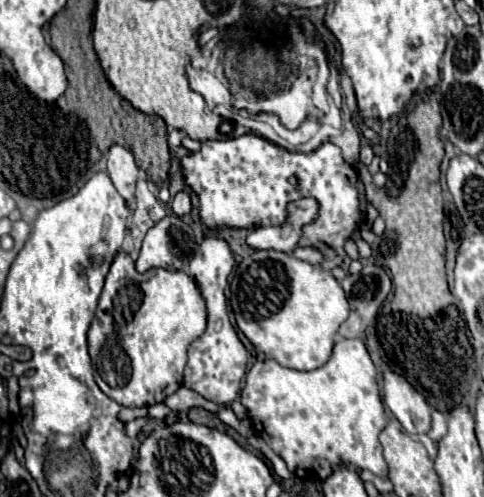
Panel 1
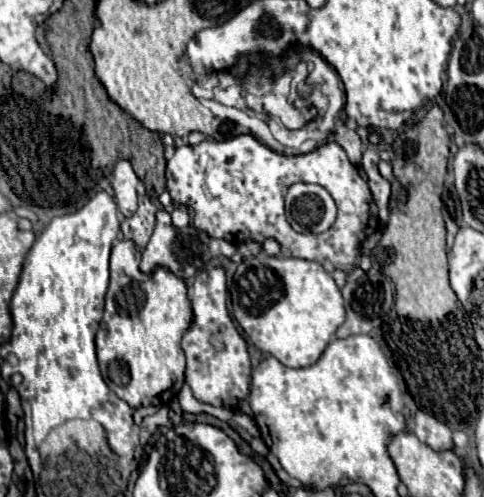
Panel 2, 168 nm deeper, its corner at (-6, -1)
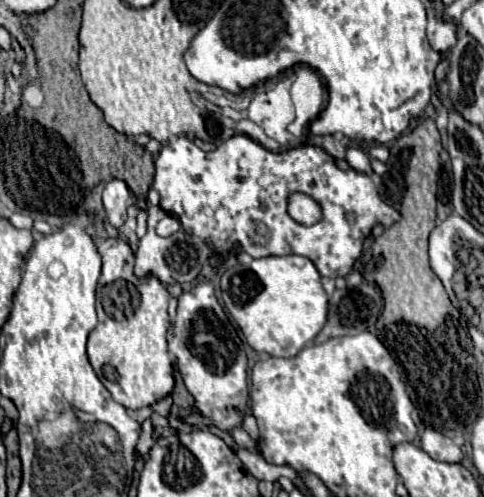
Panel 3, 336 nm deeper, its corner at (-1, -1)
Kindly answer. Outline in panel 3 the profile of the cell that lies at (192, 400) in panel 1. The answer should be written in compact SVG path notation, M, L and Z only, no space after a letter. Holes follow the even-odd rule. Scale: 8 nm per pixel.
M150 418L146 419L141 424L141 429L142 431L136 446L136 450L140 456L144 456L148 454L149 450L156 442L153 438L153 427Z

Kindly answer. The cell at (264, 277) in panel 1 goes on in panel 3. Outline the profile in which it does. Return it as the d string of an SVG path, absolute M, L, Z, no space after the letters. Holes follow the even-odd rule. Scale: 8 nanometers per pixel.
M262 257L244 259L222 273L222 299L248 345L258 353L272 357L294 357L326 325L328 293L322 287L322 277L308 257Z

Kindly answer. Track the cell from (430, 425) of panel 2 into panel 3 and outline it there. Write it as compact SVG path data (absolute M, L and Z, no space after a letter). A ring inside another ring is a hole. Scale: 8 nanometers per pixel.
M424 429L420 435L420 445L422 449L436 461L446 461L446 463L460 463L462 451L448 439L446 435L434 431L434 429Z

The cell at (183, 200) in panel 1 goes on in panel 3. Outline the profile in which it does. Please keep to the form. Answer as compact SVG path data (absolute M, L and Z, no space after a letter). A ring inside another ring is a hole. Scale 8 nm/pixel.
M166 215L166 217L158 223L156 233L158 233L160 237L170 237L170 235L176 233L178 229L180 229L180 221L178 221L174 215Z

